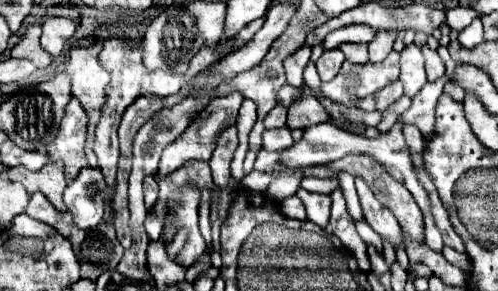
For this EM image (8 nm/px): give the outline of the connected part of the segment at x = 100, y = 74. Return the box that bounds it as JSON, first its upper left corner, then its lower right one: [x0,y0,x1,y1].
[65,42,109,138]

